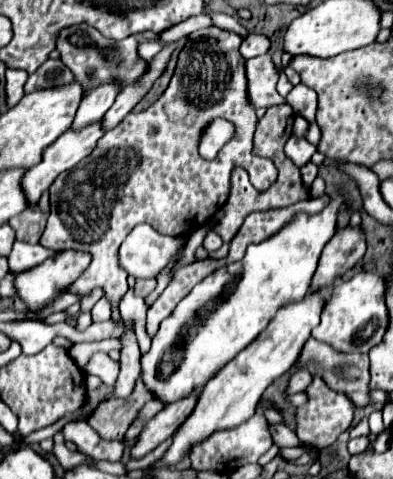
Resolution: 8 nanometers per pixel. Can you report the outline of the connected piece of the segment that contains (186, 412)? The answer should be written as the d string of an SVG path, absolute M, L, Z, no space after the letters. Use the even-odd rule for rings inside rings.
M196 387L190 395L174 403L168 403L152 421L148 421L140 435L140 441L132 447L132 459L142 459L146 453L156 449L164 439L168 439L190 417L202 389L204 387Z

